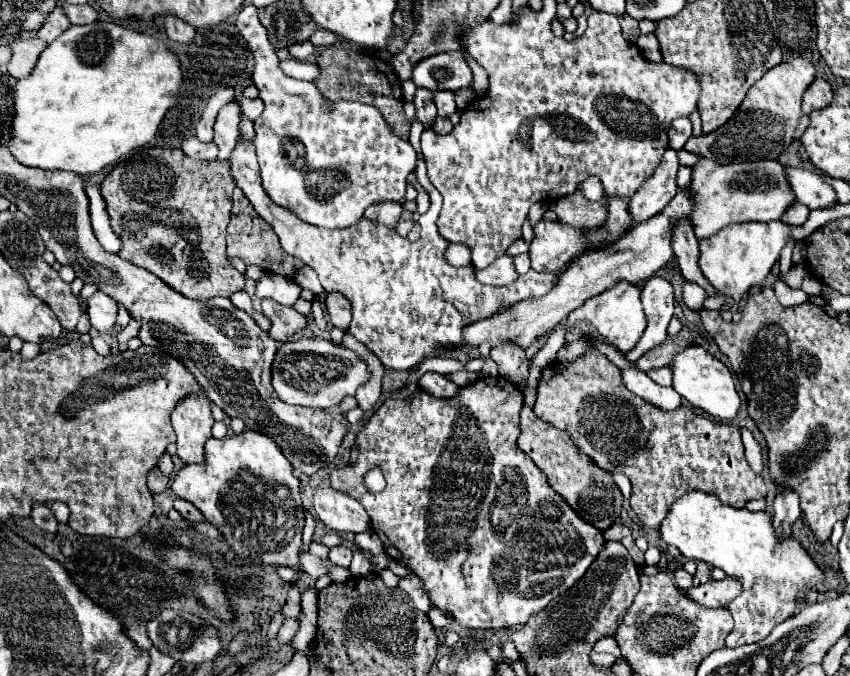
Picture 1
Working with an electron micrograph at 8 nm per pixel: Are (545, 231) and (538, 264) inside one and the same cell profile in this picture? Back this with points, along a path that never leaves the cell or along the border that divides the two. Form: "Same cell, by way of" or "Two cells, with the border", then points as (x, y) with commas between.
Same cell, by way of (542, 246)

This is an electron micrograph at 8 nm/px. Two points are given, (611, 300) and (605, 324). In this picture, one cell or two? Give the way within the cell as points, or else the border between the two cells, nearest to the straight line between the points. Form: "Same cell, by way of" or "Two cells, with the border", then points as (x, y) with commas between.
Same cell, by way of (604, 313)

